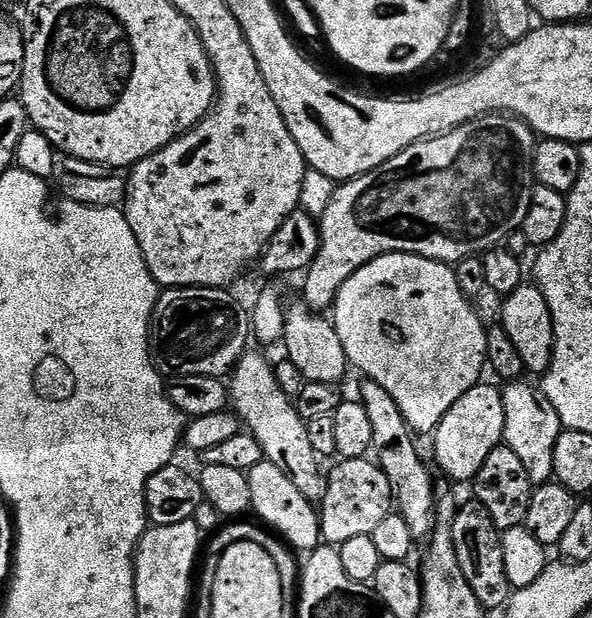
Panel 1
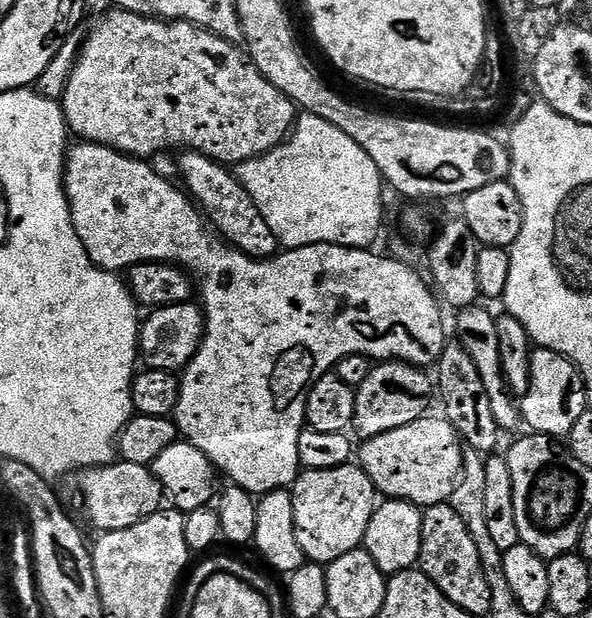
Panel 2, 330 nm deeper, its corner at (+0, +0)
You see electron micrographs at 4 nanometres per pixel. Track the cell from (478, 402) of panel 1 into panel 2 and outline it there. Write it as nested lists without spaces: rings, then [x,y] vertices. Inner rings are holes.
[[[425,414],[422,419],[410,422],[410,426],[398,426],[398,430],[390,430],[386,434],[378,434],[359,445],[359,467],[363,468],[370,478],[370,482],[374,482],[376,491],[381,497],[393,500],[408,500],[424,510],[432,508],[436,504],[451,501],[452,491],[456,489],[460,474],[464,470],[466,448],[462,443],[460,433],[457,432],[453,424],[443,415],[432,415]]]

